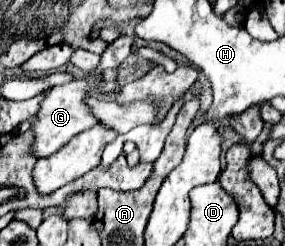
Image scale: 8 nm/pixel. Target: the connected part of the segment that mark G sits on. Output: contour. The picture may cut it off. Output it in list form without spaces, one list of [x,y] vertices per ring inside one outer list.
[[[70,81],[66,85],[50,89],[44,99],[40,101],[40,109],[36,113],[36,123],[32,125],[34,135],[34,149],[32,155],[36,159],[44,159],[48,155],[54,155],[58,149],[62,149],[74,135],[90,129],[96,125],[96,119],[90,115],[88,107],[84,105],[84,99],[92,93],[92,83],[88,81]]]

